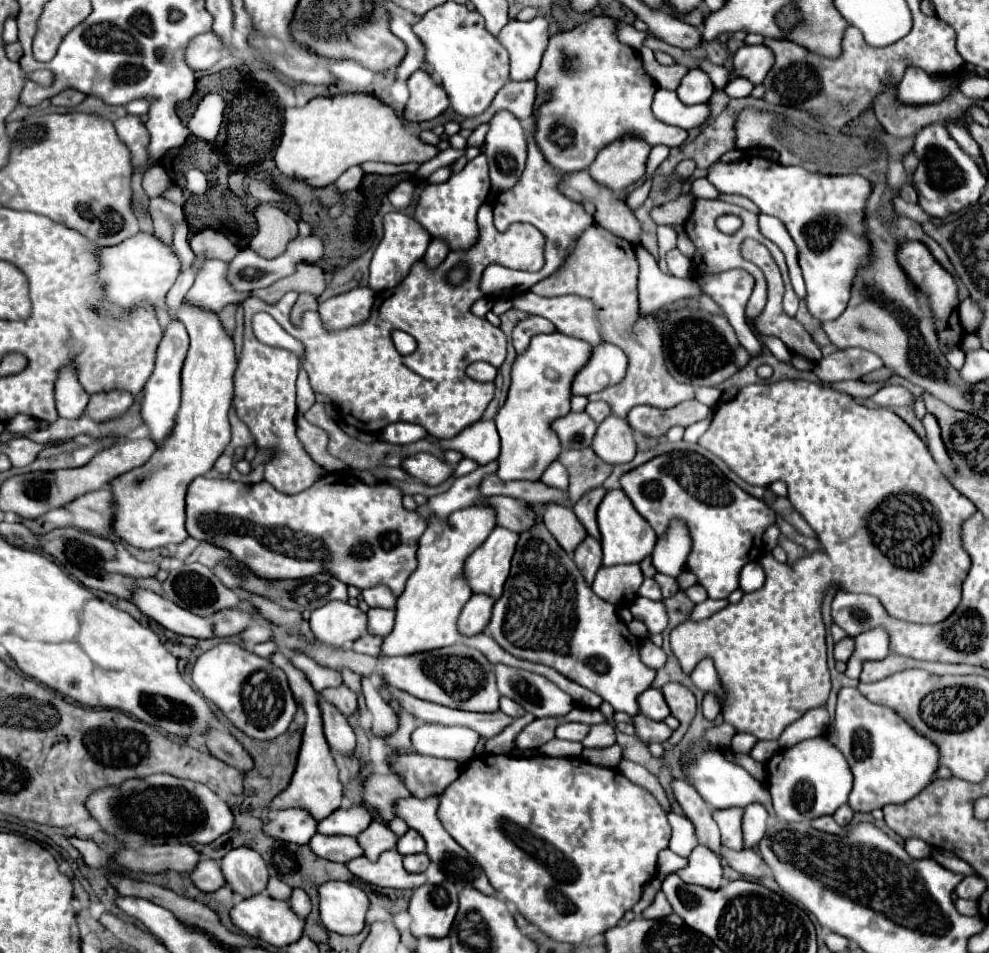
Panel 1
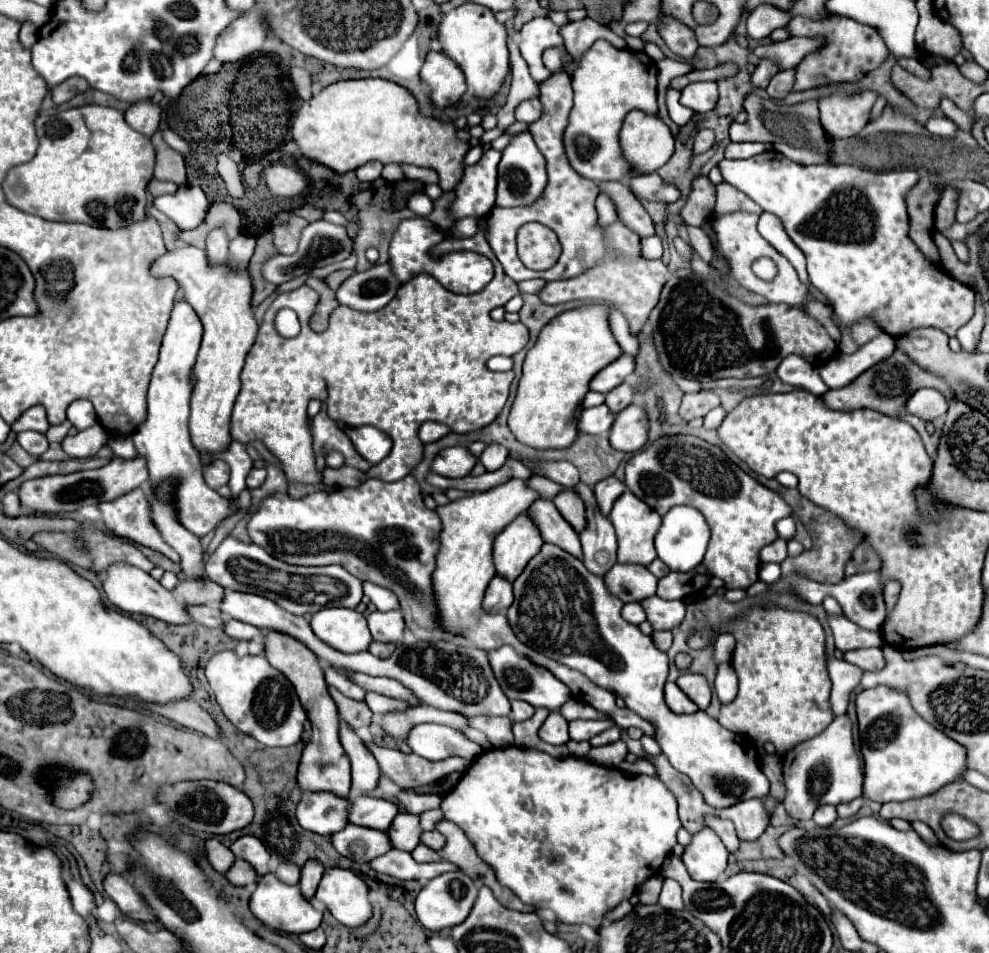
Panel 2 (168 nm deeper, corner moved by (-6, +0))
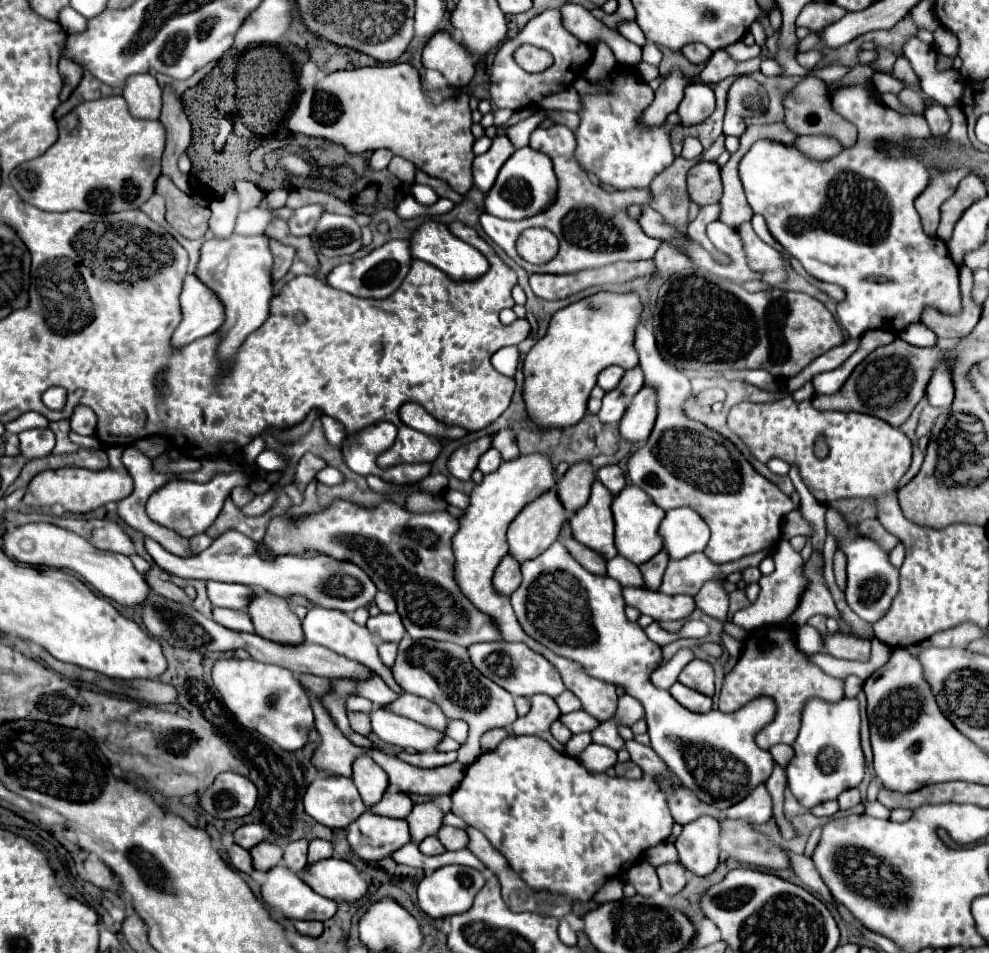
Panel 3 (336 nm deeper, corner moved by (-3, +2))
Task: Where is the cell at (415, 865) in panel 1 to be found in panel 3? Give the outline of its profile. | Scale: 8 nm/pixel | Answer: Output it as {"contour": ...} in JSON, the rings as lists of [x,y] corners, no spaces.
{"contour":[[[435,835],[423,839],[423,841],[419,843],[419,849],[421,849],[425,855],[439,855],[439,853],[445,853],[445,847],[441,845],[441,841],[439,841]]]}

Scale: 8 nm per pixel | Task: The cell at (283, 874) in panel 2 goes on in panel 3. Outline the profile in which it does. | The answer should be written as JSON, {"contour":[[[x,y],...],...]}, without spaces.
{"contour":[[[293,841],[285,847],[283,865],[295,873],[301,873],[307,867],[307,845],[309,841]]]}

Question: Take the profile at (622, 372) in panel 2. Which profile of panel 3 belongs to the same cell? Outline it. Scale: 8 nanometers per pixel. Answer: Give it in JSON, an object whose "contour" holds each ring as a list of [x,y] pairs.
{"contour":[[[607,367],[607,369],[603,369],[601,373],[599,373],[599,381],[597,381],[597,385],[603,389],[603,391],[611,391],[611,389],[615,389],[617,387],[617,383],[621,381],[621,377],[623,377],[623,369],[621,367]]]}

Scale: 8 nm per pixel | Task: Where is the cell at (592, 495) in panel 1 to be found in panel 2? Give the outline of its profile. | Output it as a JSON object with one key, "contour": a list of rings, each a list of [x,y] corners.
{"contour":[[[608,477],[600,483],[594,485],[594,497],[596,497],[596,503],[600,507],[600,513],[606,517],[612,509],[612,503],[626,491],[626,485],[622,481],[618,481],[616,477]]]}

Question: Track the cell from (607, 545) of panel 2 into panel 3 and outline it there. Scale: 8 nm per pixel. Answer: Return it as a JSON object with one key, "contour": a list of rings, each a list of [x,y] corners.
{"contour":[[[597,479],[593,483],[587,505],[581,507],[569,519],[573,539],[601,553],[605,559],[617,555],[617,549],[613,545],[613,515],[611,515],[613,499],[615,497],[611,495],[611,491],[607,491],[607,487]]]}

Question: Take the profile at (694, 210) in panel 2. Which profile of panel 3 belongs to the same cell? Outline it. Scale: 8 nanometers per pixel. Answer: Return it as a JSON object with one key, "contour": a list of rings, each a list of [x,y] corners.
{"contour":[[[701,161],[697,163],[687,177],[687,185],[689,185],[689,195],[691,201],[695,201],[697,205],[711,205],[711,203],[719,203],[721,199],[721,167],[713,161]]]}

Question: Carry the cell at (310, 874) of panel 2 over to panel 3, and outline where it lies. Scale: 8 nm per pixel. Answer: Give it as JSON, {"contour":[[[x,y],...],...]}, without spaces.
{"contour":[[[313,839],[309,845],[309,863],[327,859],[333,855],[333,843],[325,839]]]}

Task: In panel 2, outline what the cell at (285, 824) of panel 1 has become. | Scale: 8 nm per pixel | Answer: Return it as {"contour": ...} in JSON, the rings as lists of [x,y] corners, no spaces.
{"contour":[[[304,793],[296,805],[296,819],[302,829],[332,835],[346,827],[346,803],[330,793]]]}

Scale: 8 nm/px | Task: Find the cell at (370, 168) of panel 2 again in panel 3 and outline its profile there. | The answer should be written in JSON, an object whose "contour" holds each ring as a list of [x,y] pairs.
{"contour":[[[379,149],[379,151],[375,151],[373,157],[369,159],[369,165],[371,165],[373,169],[387,169],[391,157],[393,157],[393,153],[391,153],[389,149]]]}

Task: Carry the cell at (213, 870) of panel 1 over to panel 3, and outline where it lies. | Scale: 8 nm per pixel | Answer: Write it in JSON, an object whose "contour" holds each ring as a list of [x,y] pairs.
{"contour":[[[261,841],[259,845],[255,845],[251,849],[253,861],[255,861],[255,869],[259,871],[269,871],[271,867],[275,867],[277,863],[281,863],[283,859],[283,849],[277,843],[271,841]]]}

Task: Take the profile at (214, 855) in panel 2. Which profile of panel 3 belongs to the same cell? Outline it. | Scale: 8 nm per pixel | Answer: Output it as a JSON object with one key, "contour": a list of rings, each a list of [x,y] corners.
{"contour":[[[233,845],[229,849],[229,859],[231,859],[231,865],[235,869],[239,869],[239,871],[243,871],[247,875],[255,873],[255,869],[253,869],[253,857],[251,857],[251,853],[247,849],[243,849],[239,845]]]}

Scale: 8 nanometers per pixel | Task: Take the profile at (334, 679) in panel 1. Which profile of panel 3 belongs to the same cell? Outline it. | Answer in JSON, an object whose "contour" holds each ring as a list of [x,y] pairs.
{"contour":[[[349,697],[347,701],[347,709],[349,711],[361,711],[361,713],[369,713],[373,709],[373,703],[369,699],[363,697]]]}

